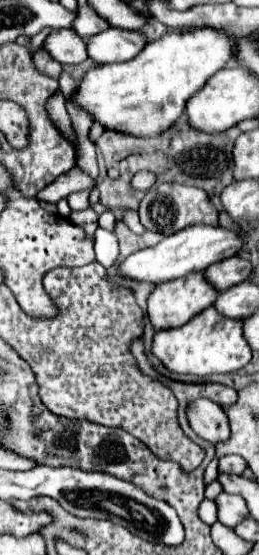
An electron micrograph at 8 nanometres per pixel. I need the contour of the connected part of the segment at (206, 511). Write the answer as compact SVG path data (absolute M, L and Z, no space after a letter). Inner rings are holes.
M205 499L201 505L199 505L199 517L203 519L203 523L207 523L207 525L213 525L215 521L217 521L217 507L215 507L215 503L213 501L209 501L209 499Z

